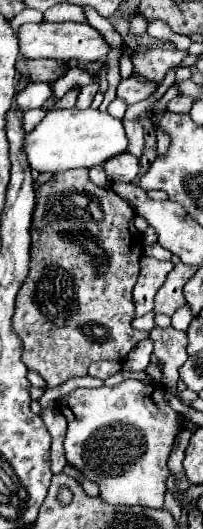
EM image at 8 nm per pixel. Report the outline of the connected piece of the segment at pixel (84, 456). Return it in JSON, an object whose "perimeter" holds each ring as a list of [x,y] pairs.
{"perimeter":[[[125,380],[113,388],[77,388],[63,396],[61,412],[69,422],[65,438],[67,462],[99,484],[105,502],[163,506],[165,478],[169,476],[167,460],[183,424],[183,416],[167,404],[163,394],[161,384]]]}

